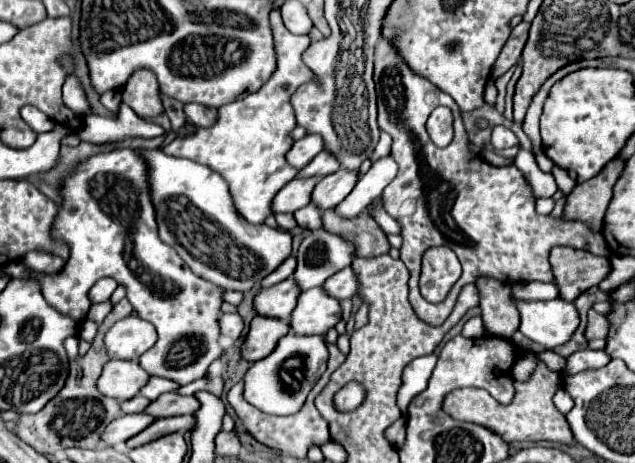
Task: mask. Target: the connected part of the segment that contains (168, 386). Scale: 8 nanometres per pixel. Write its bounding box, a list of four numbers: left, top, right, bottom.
[139,376,179,400]

